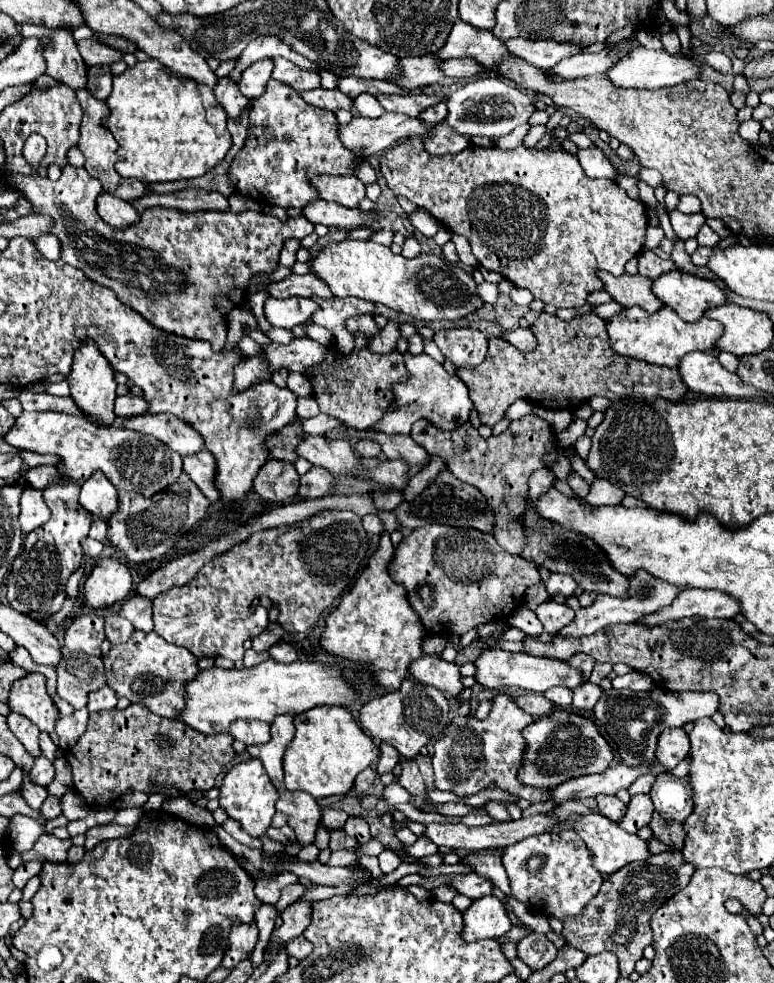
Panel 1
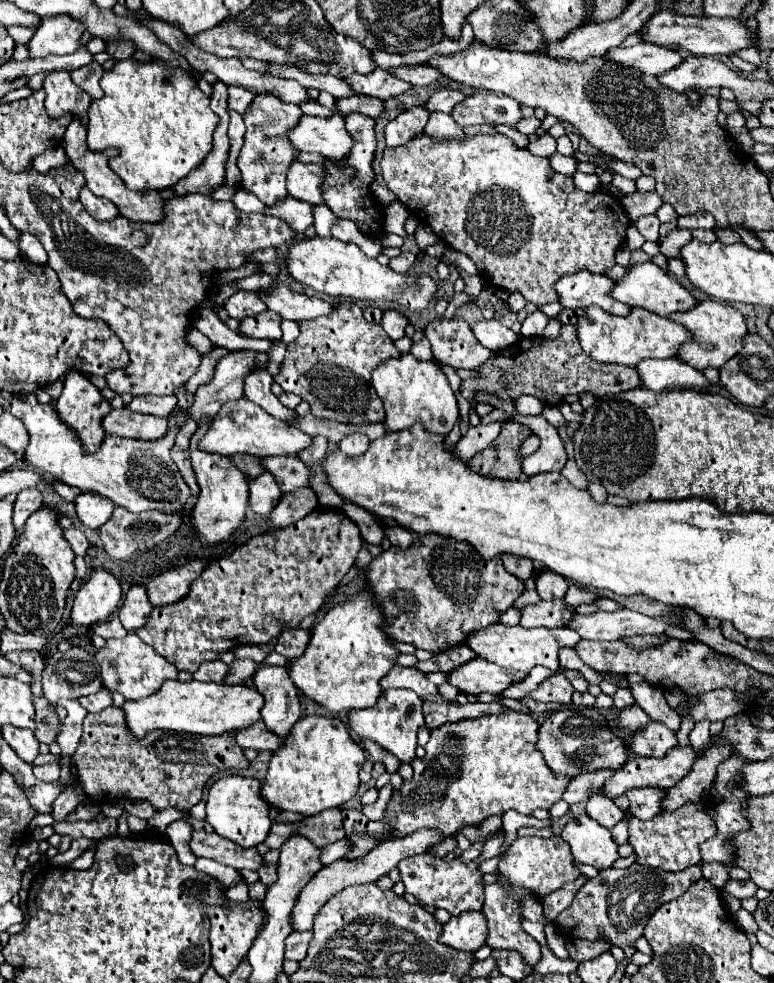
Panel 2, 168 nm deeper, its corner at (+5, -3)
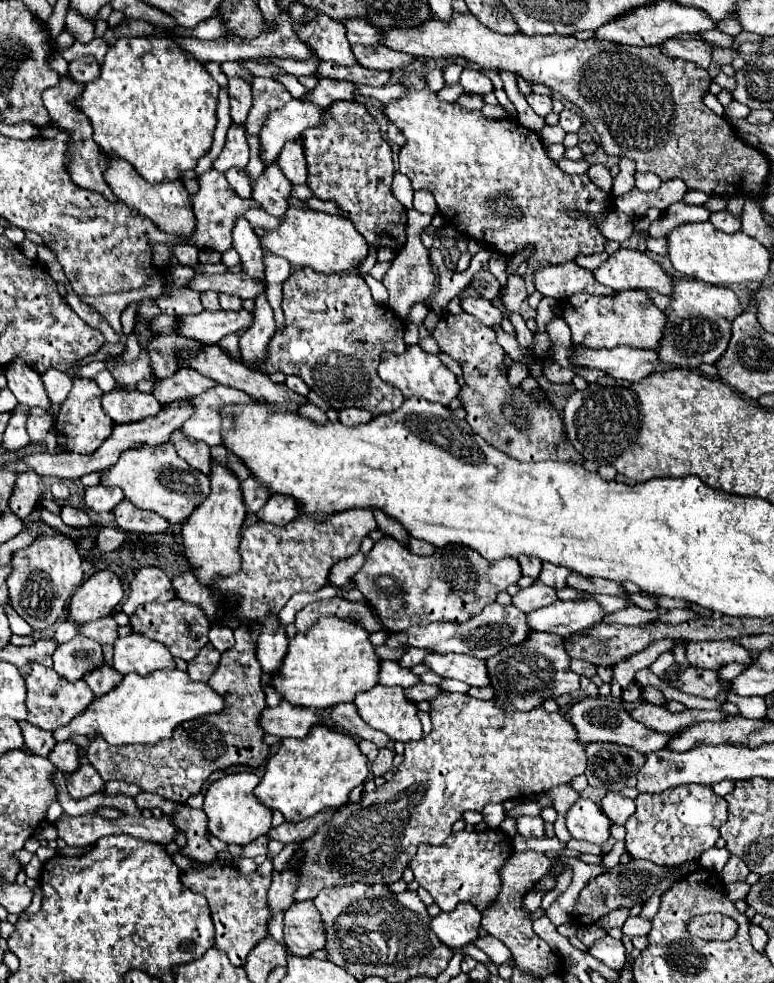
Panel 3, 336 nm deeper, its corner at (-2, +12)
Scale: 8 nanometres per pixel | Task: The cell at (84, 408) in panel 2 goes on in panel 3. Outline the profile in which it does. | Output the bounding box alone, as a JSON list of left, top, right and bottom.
[55,377,113,455]

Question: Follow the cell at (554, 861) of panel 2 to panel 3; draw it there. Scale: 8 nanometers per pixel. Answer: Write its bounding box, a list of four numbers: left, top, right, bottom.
[517,817,545,839]

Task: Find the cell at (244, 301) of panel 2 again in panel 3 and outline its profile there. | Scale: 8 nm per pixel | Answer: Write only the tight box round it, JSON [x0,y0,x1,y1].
[219,293,243,309]

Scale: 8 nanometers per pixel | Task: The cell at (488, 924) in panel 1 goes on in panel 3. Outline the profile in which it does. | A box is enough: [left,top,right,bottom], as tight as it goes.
[429,903,481,949]

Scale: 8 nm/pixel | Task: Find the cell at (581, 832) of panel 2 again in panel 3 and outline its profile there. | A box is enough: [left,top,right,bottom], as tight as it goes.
[567,799,611,845]

